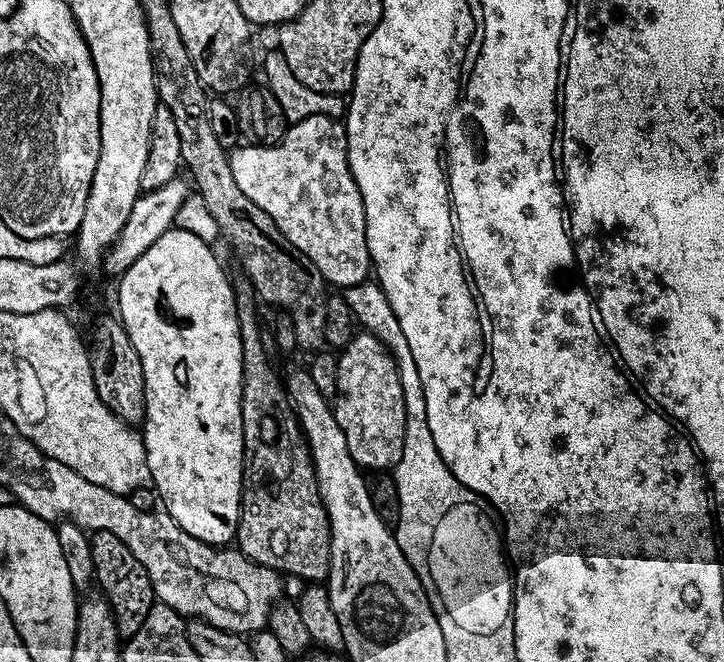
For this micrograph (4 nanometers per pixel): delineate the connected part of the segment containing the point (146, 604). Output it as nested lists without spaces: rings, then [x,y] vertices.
[[[94,532],[90,536],[92,542],[92,557],[94,558],[94,580],[101,584],[103,595],[112,607],[116,619],[116,627],[120,630],[121,637],[133,636],[146,622],[146,614],[150,614],[154,603],[152,583],[138,558],[130,554],[130,546],[122,542],[122,538],[114,538],[109,532]]]

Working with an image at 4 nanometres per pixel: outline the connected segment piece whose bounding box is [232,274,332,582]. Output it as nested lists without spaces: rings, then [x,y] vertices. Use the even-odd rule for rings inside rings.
[[[240,274],[232,280],[232,293],[236,296],[236,317],[242,342],[242,434],[244,438],[243,490],[240,492],[240,521],[235,543],[238,551],[255,564],[261,564],[281,574],[289,572],[301,576],[304,582],[327,581],[332,561],[332,531],[324,503],[320,497],[311,452],[299,420],[288,402],[288,394],[278,372],[272,369],[264,344],[260,341],[260,328],[256,325],[258,297],[253,281]]]

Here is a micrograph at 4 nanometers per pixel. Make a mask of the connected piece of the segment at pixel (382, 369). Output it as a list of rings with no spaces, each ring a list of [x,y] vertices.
[[[360,330],[339,353],[336,365],[338,386],[334,411],[338,426],[342,426],[342,434],[346,437],[350,458],[354,458],[361,470],[395,469],[402,458],[408,421],[396,357],[378,337],[367,330]]]

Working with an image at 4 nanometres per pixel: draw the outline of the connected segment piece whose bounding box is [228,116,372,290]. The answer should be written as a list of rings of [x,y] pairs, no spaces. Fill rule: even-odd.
[[[311,116],[310,118],[302,118],[299,127],[304,128],[304,144],[300,140],[296,140],[292,144],[293,137],[291,135],[283,136],[276,144],[266,144],[263,146],[251,146],[252,148],[244,148],[245,146],[237,146],[231,149],[228,162],[234,182],[238,182],[238,190],[242,190],[242,194],[246,194],[246,198],[250,198],[250,202],[254,202],[254,206],[258,206],[258,210],[266,210],[266,214],[270,214],[270,218],[274,222],[274,226],[280,228],[280,233],[290,241],[298,250],[302,250],[302,254],[306,254],[306,258],[310,258],[310,262],[314,262],[314,266],[322,273],[325,281],[329,285],[337,284],[337,289],[347,290],[355,286],[355,284],[363,284],[369,279],[372,259],[368,253],[366,246],[366,210],[362,206],[362,194],[358,190],[358,186],[354,182],[354,174],[350,170],[350,162],[348,161],[348,134],[345,125],[339,119],[330,116]],[[292,164],[292,188],[296,192],[300,192],[304,188],[304,196],[288,196],[288,167]]]

